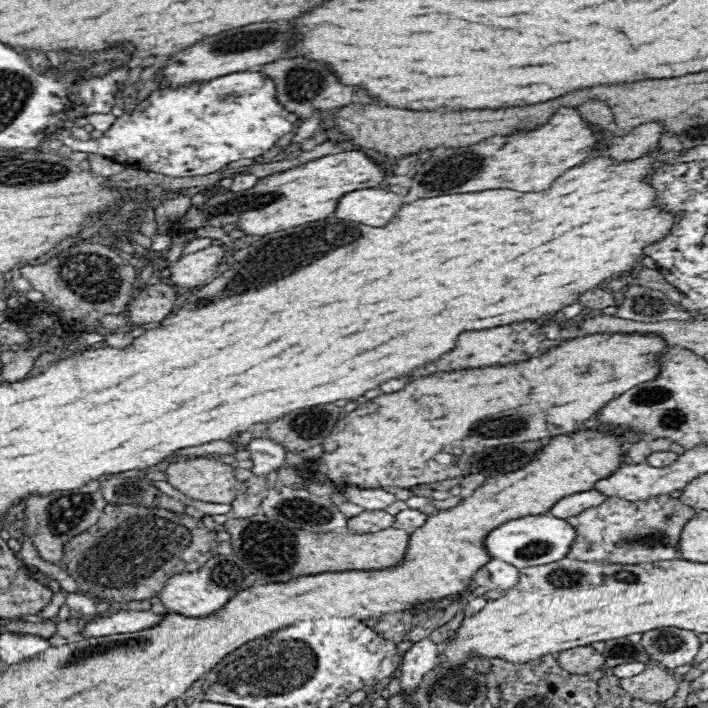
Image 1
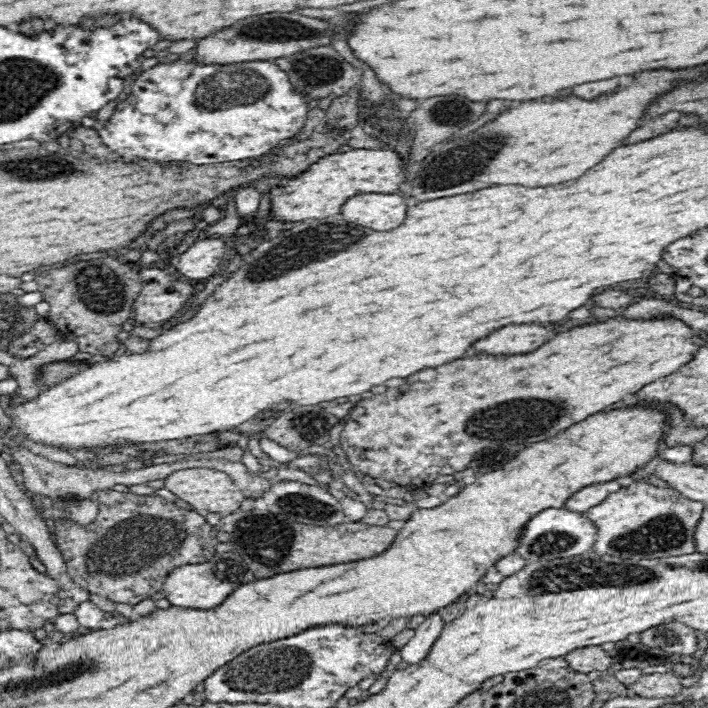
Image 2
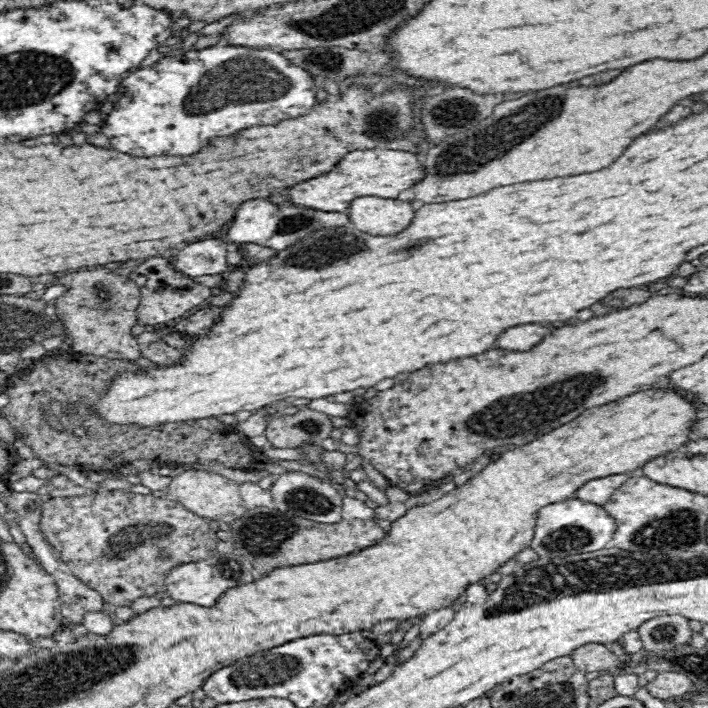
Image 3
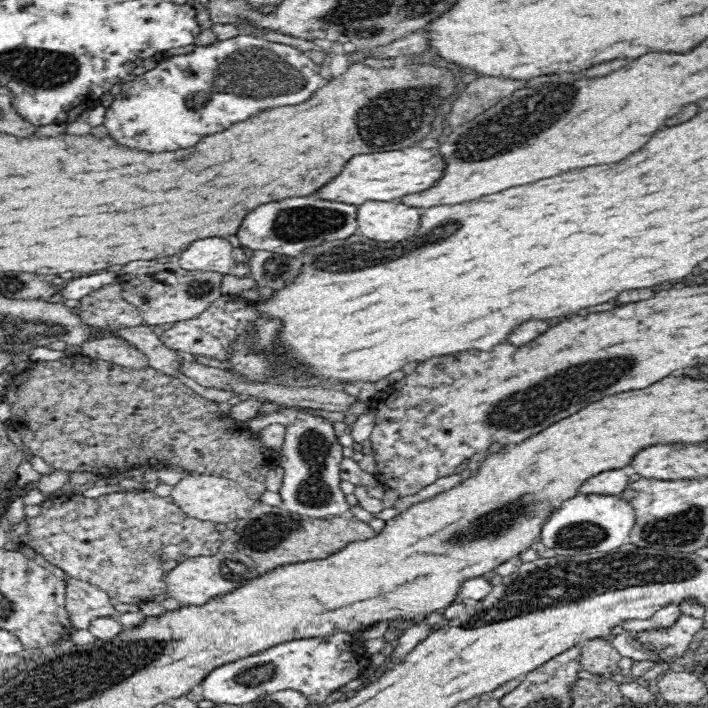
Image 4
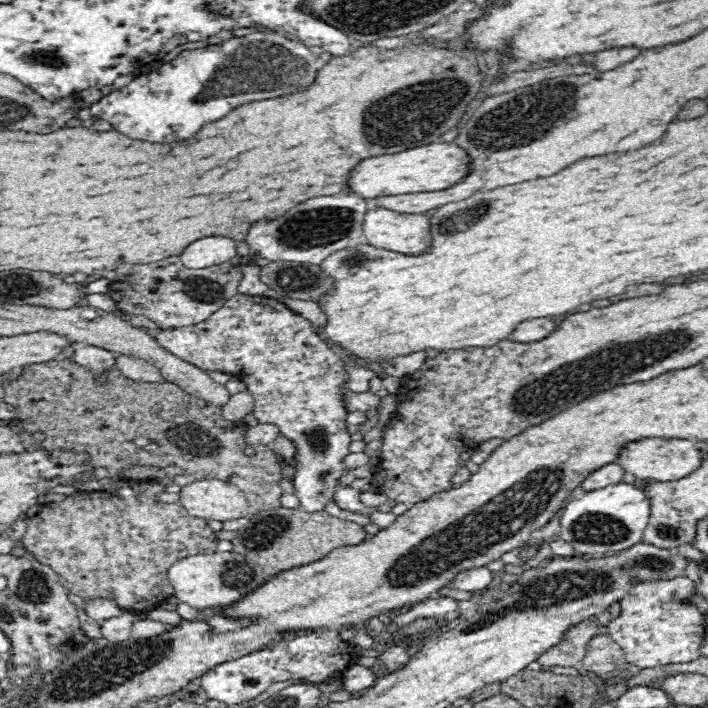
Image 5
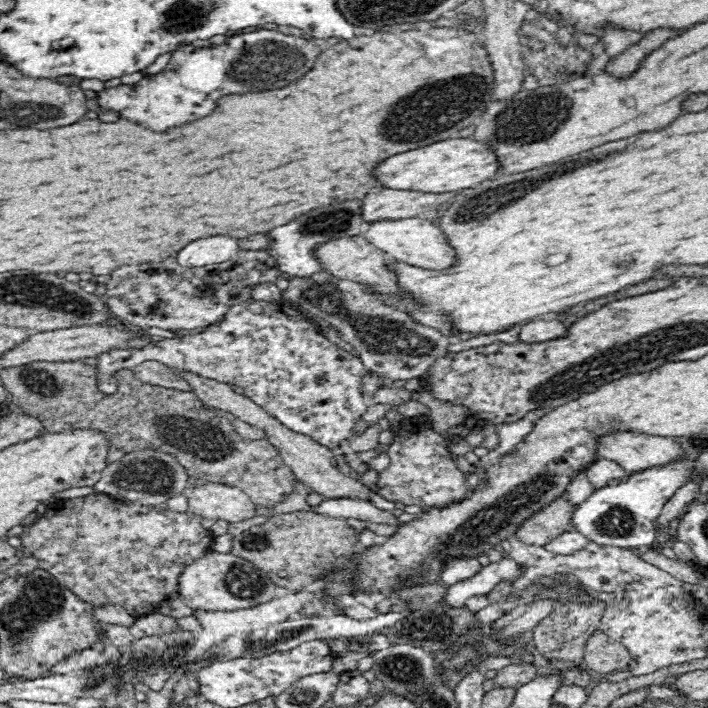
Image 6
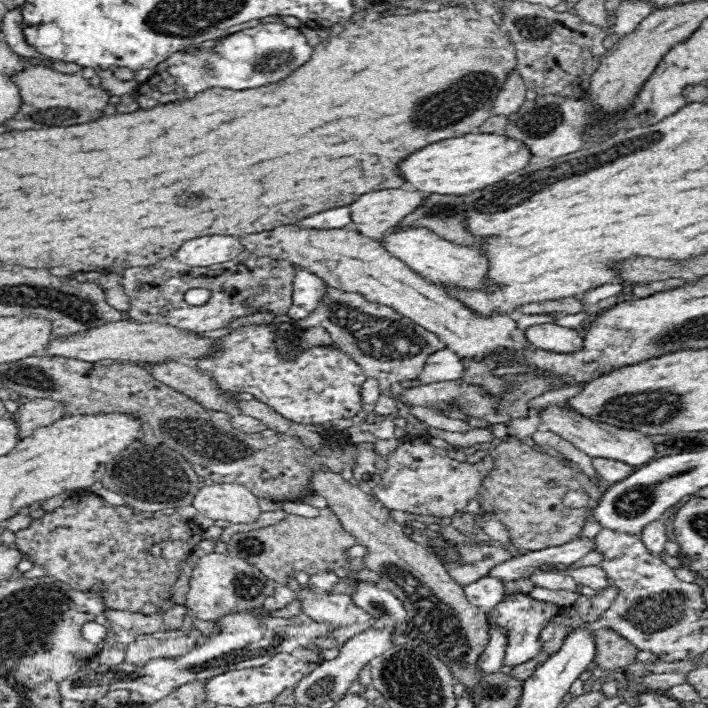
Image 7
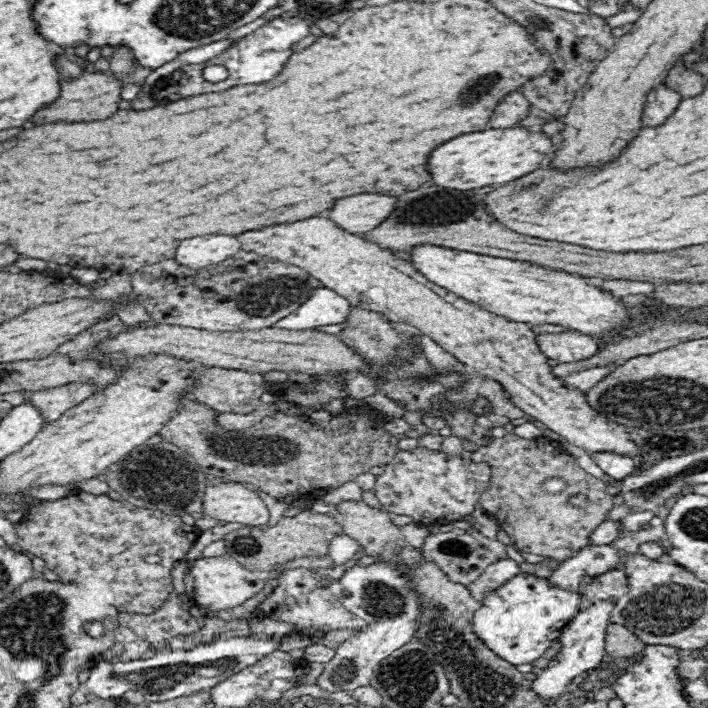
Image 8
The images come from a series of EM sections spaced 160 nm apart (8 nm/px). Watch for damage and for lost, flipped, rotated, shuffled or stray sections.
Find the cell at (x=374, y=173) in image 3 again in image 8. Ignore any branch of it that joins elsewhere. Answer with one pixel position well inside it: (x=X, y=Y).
(x=488, y=158)

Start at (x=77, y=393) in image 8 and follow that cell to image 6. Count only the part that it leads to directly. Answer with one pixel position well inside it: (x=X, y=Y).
(x=14, y=428)

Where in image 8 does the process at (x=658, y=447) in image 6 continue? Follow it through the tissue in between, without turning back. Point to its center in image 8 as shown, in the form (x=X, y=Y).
(x=366, y=274)

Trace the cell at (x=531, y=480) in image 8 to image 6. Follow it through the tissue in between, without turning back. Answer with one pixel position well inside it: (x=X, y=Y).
(x=554, y=520)

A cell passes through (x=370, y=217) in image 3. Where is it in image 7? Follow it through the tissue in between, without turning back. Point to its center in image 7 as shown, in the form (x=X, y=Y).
(x=439, y=261)

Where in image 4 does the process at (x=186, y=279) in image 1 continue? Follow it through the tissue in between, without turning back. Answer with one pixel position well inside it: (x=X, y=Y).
(x=209, y=255)

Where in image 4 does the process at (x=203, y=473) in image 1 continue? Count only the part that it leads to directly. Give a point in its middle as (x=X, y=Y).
(x=216, y=499)

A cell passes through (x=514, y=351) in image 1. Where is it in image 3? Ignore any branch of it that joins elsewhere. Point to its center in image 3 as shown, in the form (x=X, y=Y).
(x=522, y=338)

